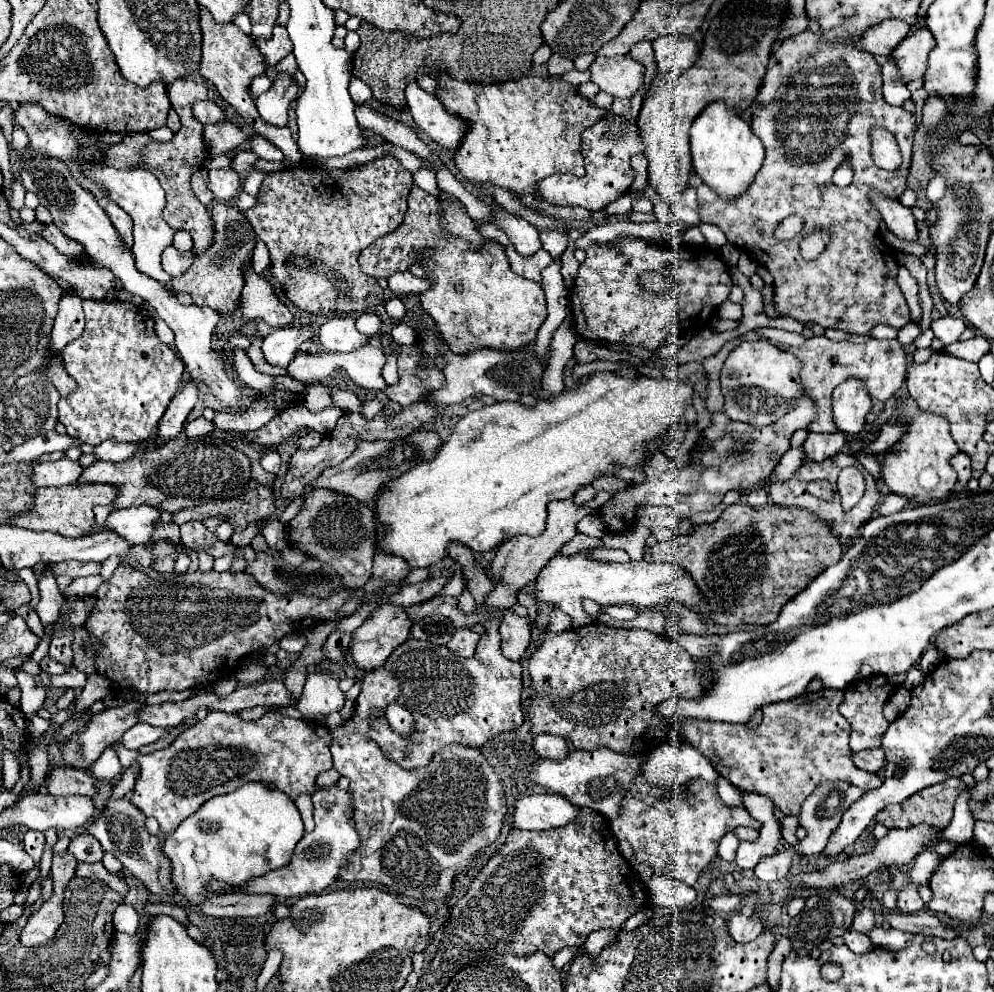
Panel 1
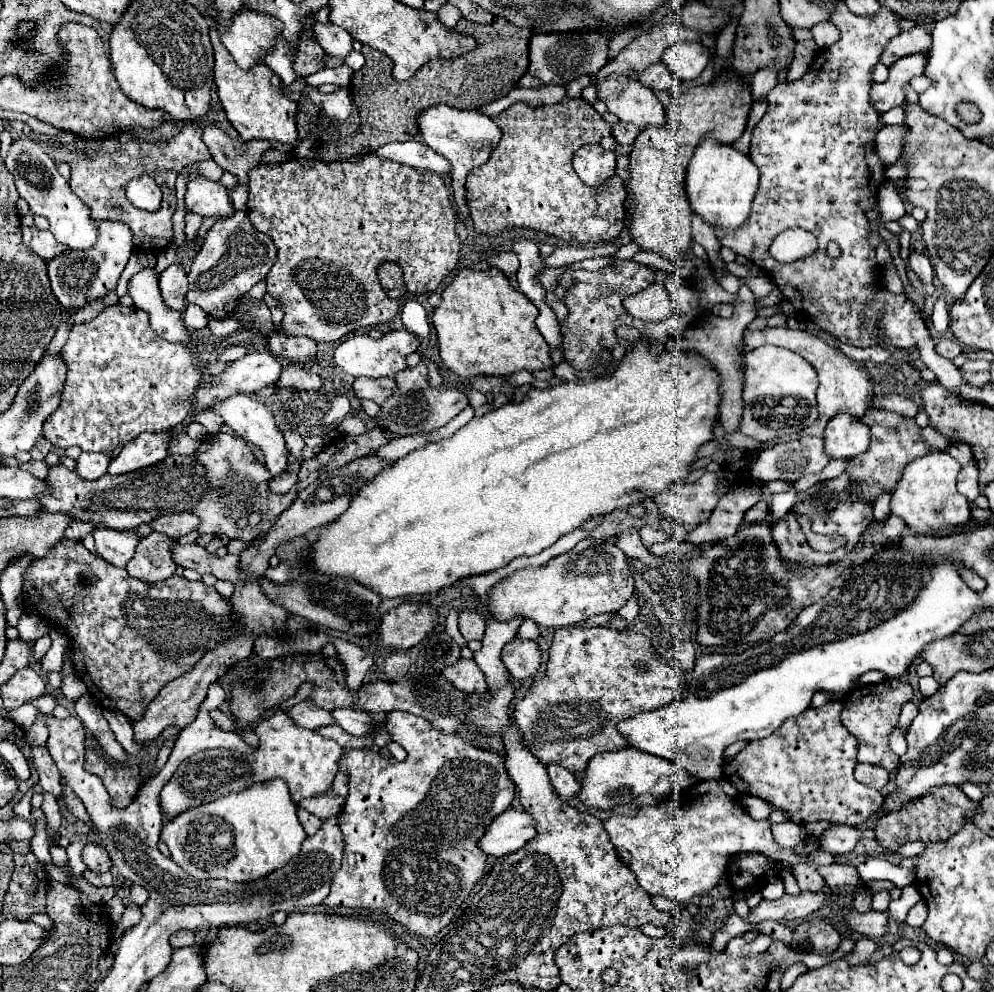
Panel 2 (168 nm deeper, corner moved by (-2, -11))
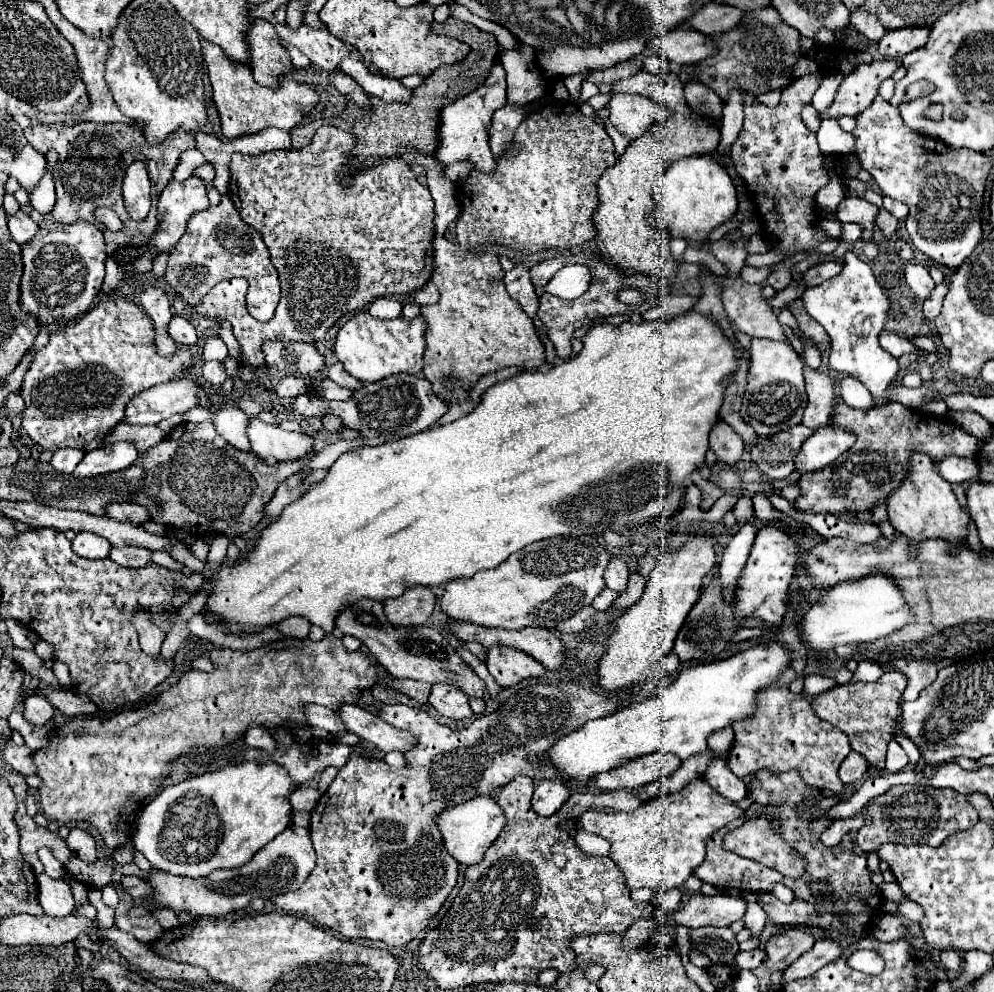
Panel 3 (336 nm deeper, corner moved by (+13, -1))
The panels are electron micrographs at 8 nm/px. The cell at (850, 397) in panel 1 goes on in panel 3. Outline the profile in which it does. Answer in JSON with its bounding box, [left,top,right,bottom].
[795,424,853,472]

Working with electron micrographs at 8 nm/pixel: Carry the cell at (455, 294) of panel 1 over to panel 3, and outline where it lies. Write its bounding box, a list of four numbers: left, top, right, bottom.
[421,236,545,404]

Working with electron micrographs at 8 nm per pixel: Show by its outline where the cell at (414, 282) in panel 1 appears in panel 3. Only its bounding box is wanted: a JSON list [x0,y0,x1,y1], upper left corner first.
[415,281,439,305]

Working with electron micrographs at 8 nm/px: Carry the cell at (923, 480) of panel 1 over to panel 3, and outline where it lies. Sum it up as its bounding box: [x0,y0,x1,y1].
[887,454,969,544]

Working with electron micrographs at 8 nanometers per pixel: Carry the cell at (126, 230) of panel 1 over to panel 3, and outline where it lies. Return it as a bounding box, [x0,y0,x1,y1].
[21,220,109,324]

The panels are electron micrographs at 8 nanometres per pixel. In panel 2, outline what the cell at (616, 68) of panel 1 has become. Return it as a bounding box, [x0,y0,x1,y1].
[598,74,666,130]

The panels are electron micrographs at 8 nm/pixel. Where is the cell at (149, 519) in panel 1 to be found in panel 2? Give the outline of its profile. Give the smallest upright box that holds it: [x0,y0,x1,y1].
[94,526,140,568]

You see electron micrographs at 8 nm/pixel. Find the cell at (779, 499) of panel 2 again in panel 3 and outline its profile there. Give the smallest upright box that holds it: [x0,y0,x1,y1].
[719,518,757,600]

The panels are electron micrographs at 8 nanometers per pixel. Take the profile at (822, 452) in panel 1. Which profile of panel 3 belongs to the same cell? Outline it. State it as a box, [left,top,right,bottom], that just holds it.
[749,424,813,480]

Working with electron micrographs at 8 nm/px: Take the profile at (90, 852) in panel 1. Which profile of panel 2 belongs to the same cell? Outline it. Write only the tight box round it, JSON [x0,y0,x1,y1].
[82,844,112,872]

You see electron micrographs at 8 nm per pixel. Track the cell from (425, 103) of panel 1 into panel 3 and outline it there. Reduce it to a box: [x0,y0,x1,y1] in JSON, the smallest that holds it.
[435,64,507,172]

